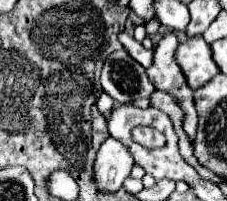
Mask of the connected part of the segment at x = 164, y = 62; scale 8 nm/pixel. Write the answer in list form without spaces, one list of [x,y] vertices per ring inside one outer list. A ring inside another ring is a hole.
[[[175,32],[165,34],[153,54],[153,64],[149,66],[149,80],[153,80],[155,90],[163,90],[169,92],[181,106],[185,120],[191,120],[193,124],[183,124],[185,134],[189,136],[189,140],[195,140],[197,134],[197,112],[193,106],[193,90],[187,86],[177,62],[175,62],[175,50],[177,50],[177,36]]]

